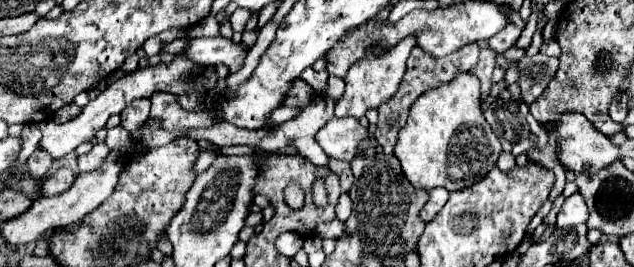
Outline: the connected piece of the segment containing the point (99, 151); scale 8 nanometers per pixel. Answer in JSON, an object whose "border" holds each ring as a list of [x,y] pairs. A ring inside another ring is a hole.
{"border":[[[94,144],[94,148],[88,154],[78,158],[78,170],[80,172],[90,172],[90,170],[100,168],[102,160],[106,160],[108,154],[110,154],[110,150],[108,150],[106,144]]]}

